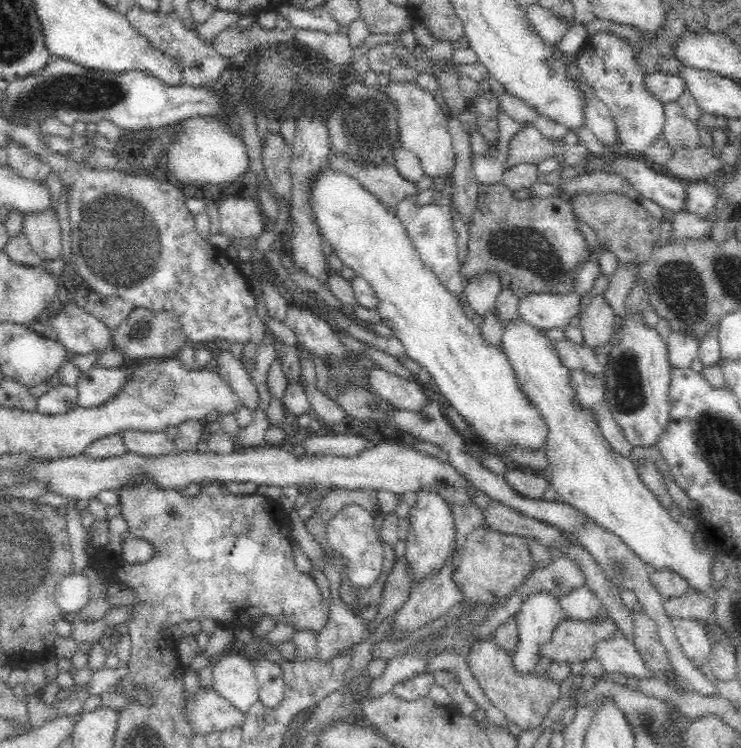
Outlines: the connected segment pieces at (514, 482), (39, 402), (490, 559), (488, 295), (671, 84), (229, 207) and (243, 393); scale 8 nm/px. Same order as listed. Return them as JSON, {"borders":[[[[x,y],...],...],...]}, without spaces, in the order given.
{"borders":[[[[511,468],[501,478],[518,497],[526,500],[540,501],[544,491],[549,488],[546,475],[534,475],[527,469]]],[[[77,385],[51,387],[46,394],[36,400],[36,412],[46,416],[64,414],[78,408]]],[[[479,527],[468,536],[453,579],[471,603],[494,600],[520,584],[522,576],[530,570],[530,558],[522,537]]],[[[481,274],[469,280],[464,293],[472,313],[483,318],[489,312],[494,311],[497,296],[501,293],[500,281],[496,275]]],[[[657,69],[643,76],[642,87],[662,104],[676,101],[685,90],[678,75],[661,73]]],[[[226,198],[226,201],[219,204],[220,234],[228,240],[256,240],[264,230],[264,216],[260,205],[253,200],[242,198]]],[[[222,349],[221,353],[217,357],[216,371],[222,374],[222,376],[229,382],[232,389],[238,391],[238,395],[242,397],[242,403],[246,405],[246,408],[254,414],[263,412],[270,430],[274,430],[280,436],[280,439],[285,439],[286,426],[280,426],[279,423],[274,423],[270,418],[267,417],[267,410],[263,409],[260,411],[260,393],[258,393],[256,385],[252,383],[252,377],[249,375],[249,371],[242,366],[240,360],[232,357],[231,351]]]]}

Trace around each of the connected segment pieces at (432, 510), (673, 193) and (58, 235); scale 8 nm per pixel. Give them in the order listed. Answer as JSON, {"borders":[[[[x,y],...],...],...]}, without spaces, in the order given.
{"borders":[[[[420,488],[416,504],[409,510],[409,531],[406,555],[402,559],[408,577],[408,598],[420,583],[436,576],[452,556],[455,546],[455,526],[449,504],[432,489]]],[[[618,158],[614,164],[605,162],[605,172],[610,171],[631,180],[642,197],[660,207],[674,214],[688,211],[688,189],[680,179],[660,175],[644,161],[629,158]]],[[[52,209],[25,214],[22,232],[28,237],[34,252],[42,260],[61,258],[62,231],[58,217]]]]}

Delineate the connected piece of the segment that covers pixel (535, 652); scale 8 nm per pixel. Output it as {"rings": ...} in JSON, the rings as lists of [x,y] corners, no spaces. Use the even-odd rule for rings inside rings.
{"rings":[[[541,592],[530,595],[521,603],[521,609],[516,614],[518,640],[516,640],[514,652],[510,654],[510,663],[514,671],[522,675],[535,672],[538,663],[541,663],[541,658],[544,657],[543,648],[552,640],[556,627],[563,619],[559,601],[550,593]]]}

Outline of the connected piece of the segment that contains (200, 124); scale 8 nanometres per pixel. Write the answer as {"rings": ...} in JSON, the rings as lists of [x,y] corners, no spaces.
{"rings":[[[192,117],[188,119],[181,126],[181,133],[177,136],[177,139],[170,144],[166,152],[169,160],[167,160],[167,166],[181,182],[194,183],[194,184],[206,184],[211,182],[212,184],[224,184],[224,182],[232,182],[236,180],[248,165],[248,156],[246,147],[244,147],[243,141],[240,141],[238,137],[234,137],[232,133],[228,133],[220,123],[216,121],[210,121],[210,119],[198,119]]]}

